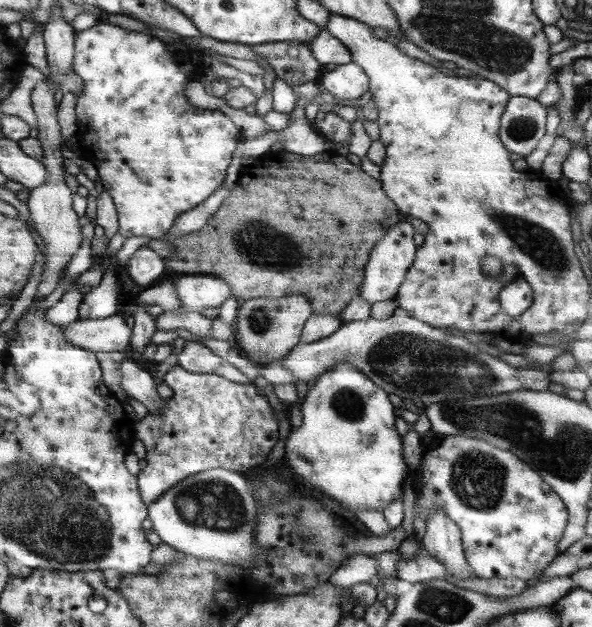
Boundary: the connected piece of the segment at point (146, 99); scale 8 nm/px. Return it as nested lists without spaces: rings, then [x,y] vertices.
[[[107,23],[93,26],[86,30],[77,32],[75,43],[75,72],[85,79],[85,89],[82,96],[76,99],[75,112],[80,127],[79,136],[81,144],[81,157],[92,163],[99,173],[99,178],[105,189],[112,194],[119,211],[119,231],[110,243],[108,243],[109,253],[112,251],[120,251],[126,239],[134,236],[147,236],[152,239],[162,239],[168,235],[168,231],[174,227],[174,222],[180,215],[194,209],[200,205],[208,195],[214,193],[218,186],[225,181],[226,171],[230,163],[233,162],[234,151],[237,151],[238,143],[241,142],[241,129],[233,124],[228,116],[222,114],[218,110],[206,110],[194,107],[186,95],[184,95],[184,85],[188,81],[198,81],[197,73],[204,66],[198,62],[188,74],[180,68],[182,55],[170,54],[168,44],[156,39],[154,36],[146,34],[146,32],[136,32],[132,30],[122,29],[119,26],[109,26]]]

